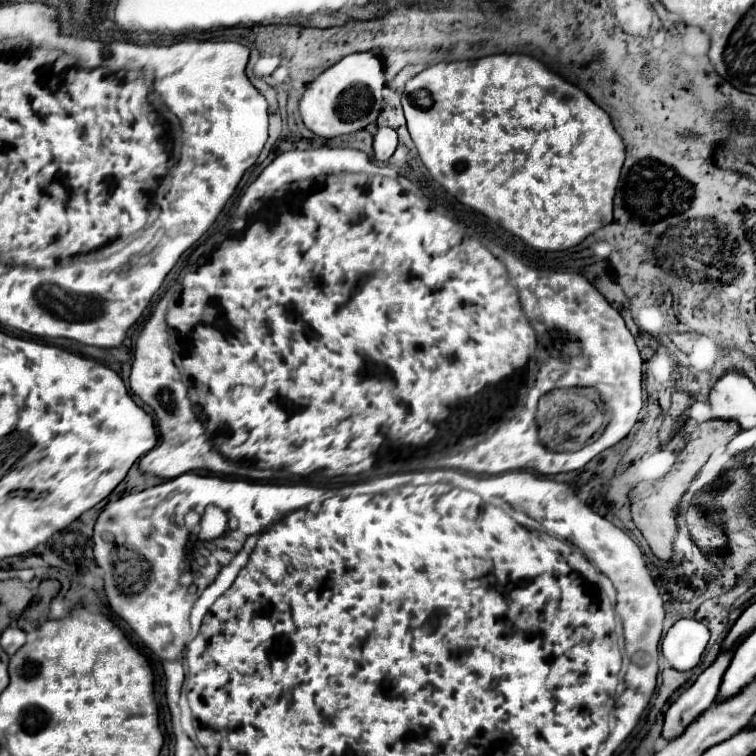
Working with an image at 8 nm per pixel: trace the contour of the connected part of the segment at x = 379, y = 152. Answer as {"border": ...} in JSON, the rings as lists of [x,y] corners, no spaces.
{"border":[[[382,127],[378,129],[378,133],[374,135],[374,157],[380,163],[386,163],[394,151],[398,147],[398,133],[390,127]]]}

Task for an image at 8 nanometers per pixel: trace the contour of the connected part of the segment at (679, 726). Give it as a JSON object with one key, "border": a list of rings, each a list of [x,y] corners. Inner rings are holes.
{"border":[[[720,651],[716,661],[698,675],[694,685],[690,685],[670,705],[670,709],[666,711],[666,721],[664,721],[664,731],[662,731],[664,741],[678,737],[696,719],[696,715],[700,715],[706,707],[714,703],[714,699],[718,697],[720,679],[726,667],[730,665],[732,657],[734,657],[734,651]]]}

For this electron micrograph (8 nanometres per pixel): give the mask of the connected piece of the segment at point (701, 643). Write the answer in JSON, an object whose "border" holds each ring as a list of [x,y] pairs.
{"border":[[[696,619],[676,621],[662,639],[662,653],[670,665],[678,671],[688,671],[698,665],[706,645],[708,645],[708,627]]]}

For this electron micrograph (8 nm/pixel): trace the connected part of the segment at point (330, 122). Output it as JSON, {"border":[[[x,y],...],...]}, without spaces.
{"border":[[[352,53],[338,61],[334,67],[326,69],[316,77],[304,97],[300,99],[300,115],[304,125],[320,137],[348,135],[374,123],[382,109],[382,89],[384,89],[384,67],[374,53]]]}

